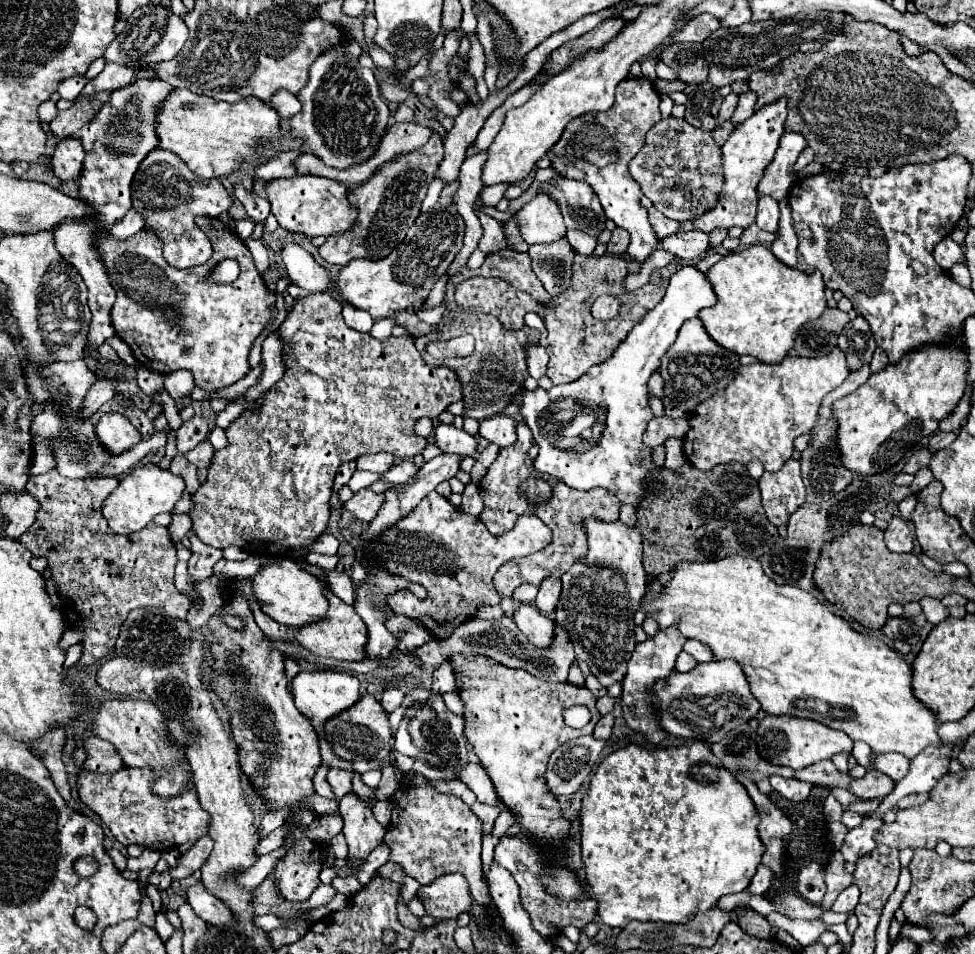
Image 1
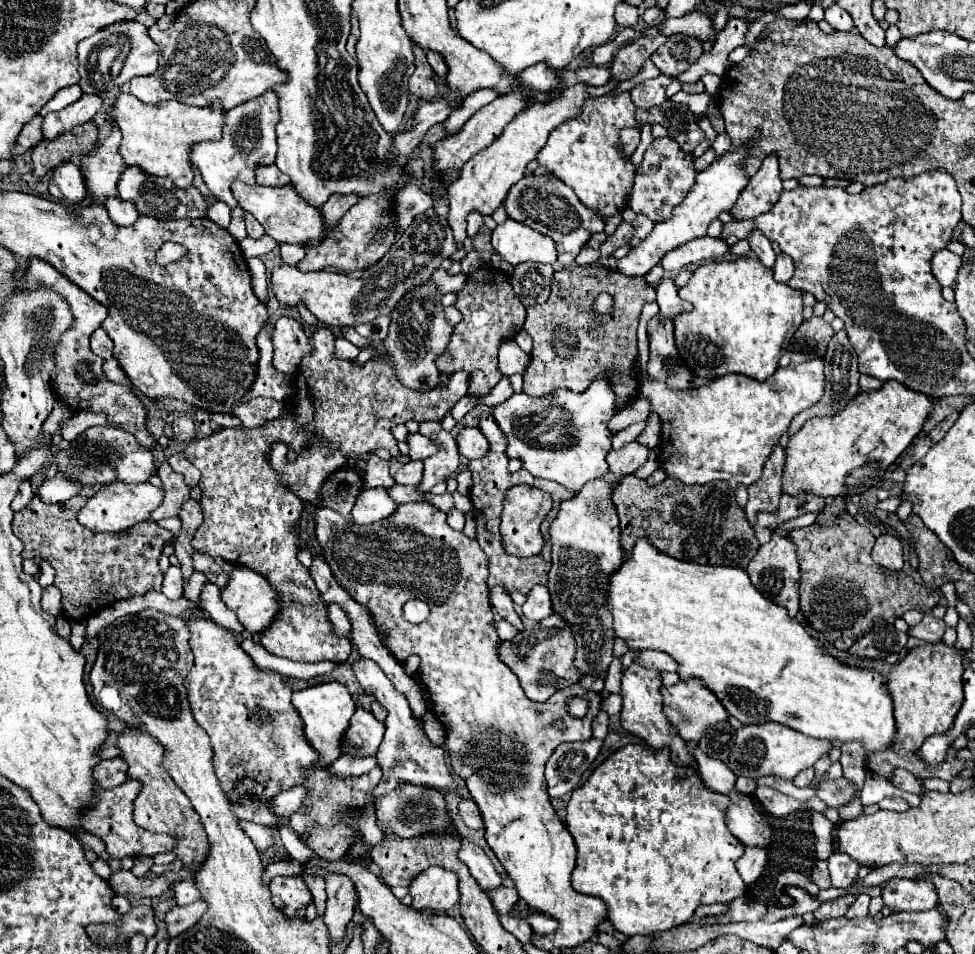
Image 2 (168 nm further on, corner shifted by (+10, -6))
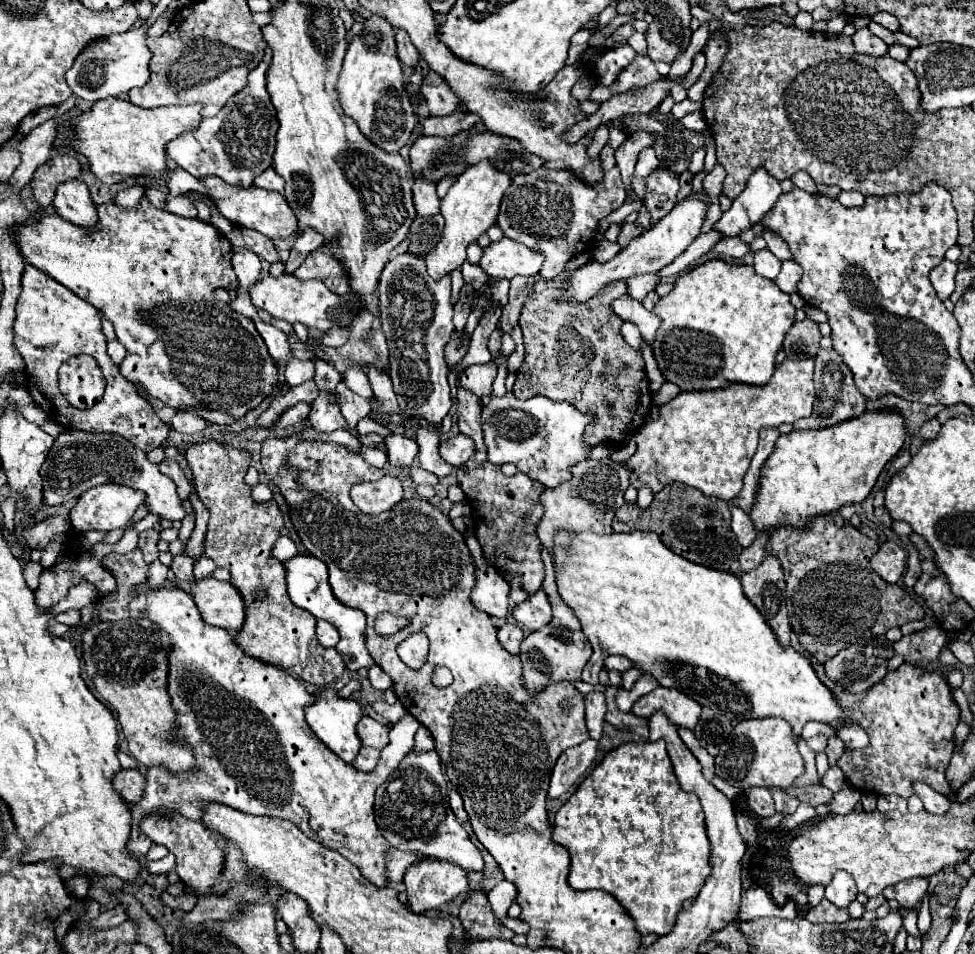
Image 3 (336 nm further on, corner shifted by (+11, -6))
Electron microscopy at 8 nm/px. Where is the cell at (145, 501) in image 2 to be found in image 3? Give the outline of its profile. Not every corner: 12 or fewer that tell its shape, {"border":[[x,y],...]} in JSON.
{"border":[[117,483],[85,491],[69,511],[77,533],[131,521],[145,495]]}

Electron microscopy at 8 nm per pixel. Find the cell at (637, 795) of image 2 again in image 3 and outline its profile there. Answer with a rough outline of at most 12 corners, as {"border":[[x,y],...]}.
{"border":[[663,741],[609,751],[557,811],[569,885],[667,935],[711,875]]}

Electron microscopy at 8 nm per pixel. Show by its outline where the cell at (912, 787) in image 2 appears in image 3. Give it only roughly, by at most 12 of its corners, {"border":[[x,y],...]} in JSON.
{"border":[[915,783],[915,793],[925,811],[933,815],[949,811],[951,797],[925,783]]}

